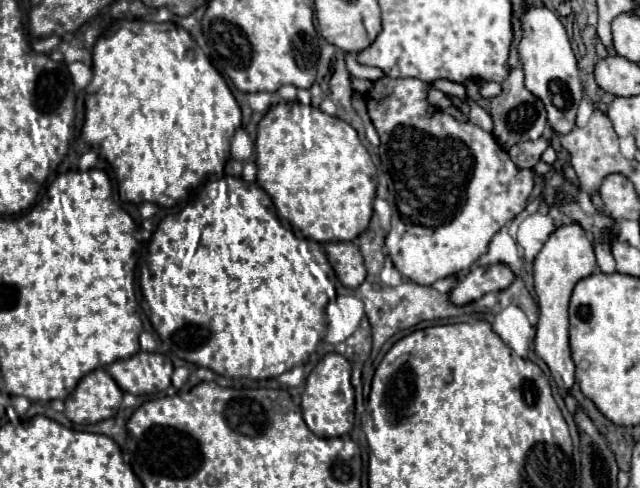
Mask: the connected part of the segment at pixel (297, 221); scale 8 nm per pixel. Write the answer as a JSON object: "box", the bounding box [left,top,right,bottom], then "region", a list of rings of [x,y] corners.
{"box":[255,101,376,243],"region":[[[300,101],[278,103],[258,123],[255,153],[255,164],[258,165],[256,183],[272,197],[278,218],[286,229],[299,237],[328,243],[352,241],[368,227],[372,217],[372,199],[376,195],[376,167],[366,147],[360,143],[358,133],[346,121],[326,115],[310,105],[302,105]]]}

